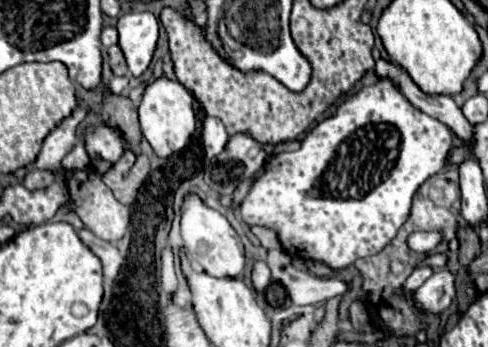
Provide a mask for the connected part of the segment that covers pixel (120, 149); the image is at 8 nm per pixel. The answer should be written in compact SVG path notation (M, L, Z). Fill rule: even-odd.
M105 124L89 126L85 138L87 138L87 152L91 158L103 158L107 162L115 162L125 152L125 142L121 132L111 130Z

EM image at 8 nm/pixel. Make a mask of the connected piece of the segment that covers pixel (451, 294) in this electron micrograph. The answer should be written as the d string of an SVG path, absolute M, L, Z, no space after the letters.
M443 270L435 272L423 286L419 286L413 292L413 302L415 308L423 314L441 314L451 300L455 298L455 284L453 284L453 274Z

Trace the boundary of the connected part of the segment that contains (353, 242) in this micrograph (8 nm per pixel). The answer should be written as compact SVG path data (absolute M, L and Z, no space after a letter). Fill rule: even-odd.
M379 80L379 82L375 82L373 86L363 86L357 94L353 94L353 96L347 98L347 100L343 100L343 102L337 106L337 110L335 110L329 118L325 118L325 120L321 120L317 126L313 126L313 128L305 134L305 138L301 140L299 150L295 150L295 152L281 152L281 154L269 158L267 164L265 164L265 168L263 168L263 172L261 172L261 176L255 180L255 184L253 184L251 190L249 190L249 194L247 194L245 200L241 202L241 218L243 218L243 222L249 224L249 226L257 224L257 226L263 226L263 228L273 230L273 232L279 236L279 242L281 242L283 250L285 250L291 258L317 260L317 262L323 262L323 264L331 266L333 270L343 270L343 268L347 268L349 264L353 264L357 258L365 258L365 256L373 256L373 254L381 252L381 250L395 238L397 230L401 228L401 224L403 224L403 222L407 220L407 216L409 216L413 194L417 192L417 188L419 188L429 176L433 176L433 174L437 174L437 172L441 172L441 170L445 168L445 164L447 164L447 160L449 160L451 146L453 146L451 130L449 130L443 122L439 122L439 120L427 116L425 112L417 110L389 80Z

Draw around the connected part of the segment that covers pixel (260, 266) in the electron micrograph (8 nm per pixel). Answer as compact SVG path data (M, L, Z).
M255 262L251 270L251 288L255 294L261 294L271 284L271 272L265 262Z

